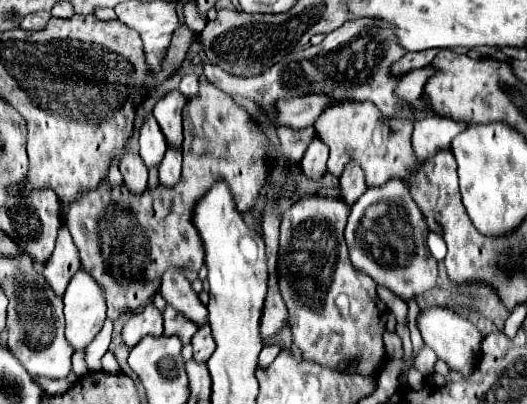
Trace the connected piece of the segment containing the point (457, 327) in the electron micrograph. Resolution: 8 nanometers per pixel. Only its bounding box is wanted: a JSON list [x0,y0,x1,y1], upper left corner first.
[417,307,483,377]

